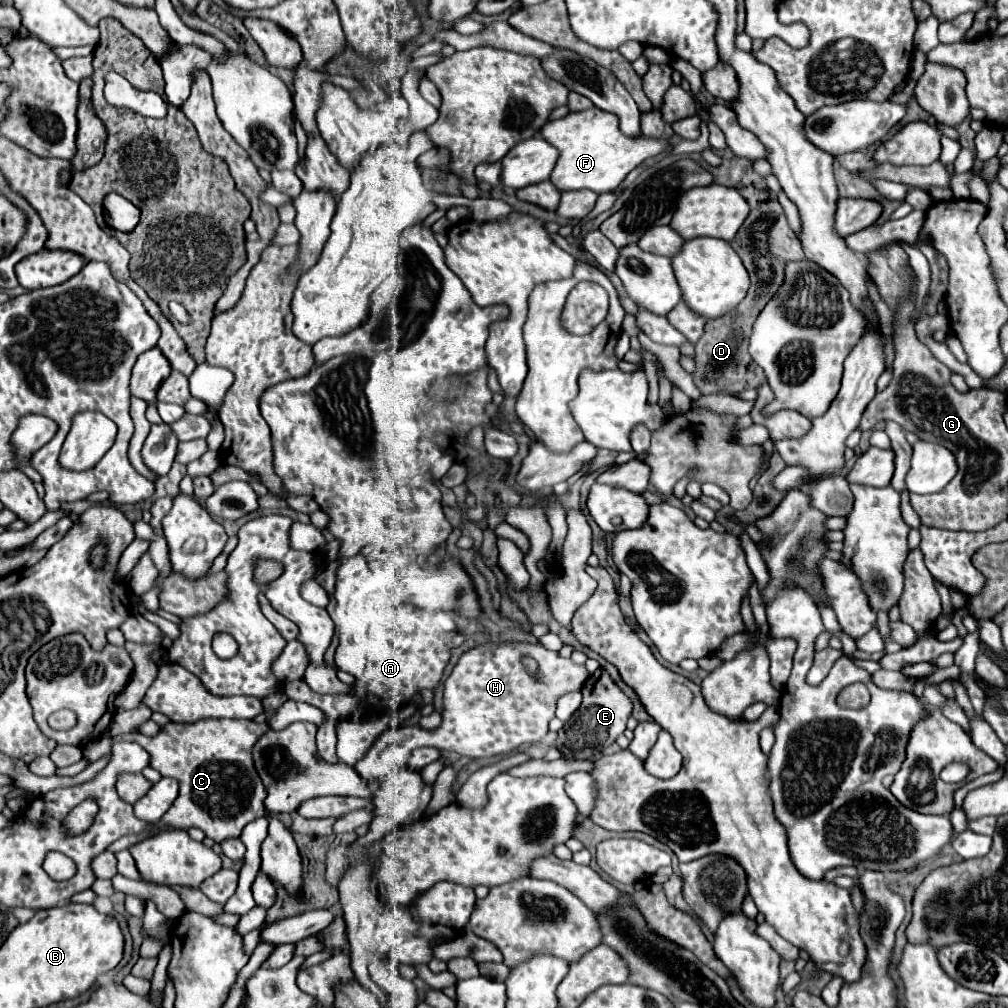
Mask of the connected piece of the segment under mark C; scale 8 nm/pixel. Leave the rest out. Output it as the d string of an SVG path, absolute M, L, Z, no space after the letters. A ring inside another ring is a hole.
M203 719L193 725L169 723L157 737L133 733L133 741L151 755L149 765L163 777L177 779L181 787L175 805L161 821L153 823L154 833L167 825L181 829L199 827L209 839L221 843L229 837L239 837L249 821L263 817L265 787L253 767L251 747L267 729L267 723L245 719Z

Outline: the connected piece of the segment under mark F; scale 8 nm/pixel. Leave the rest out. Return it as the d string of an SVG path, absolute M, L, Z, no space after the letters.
M597 107L569 113L563 119L545 123L541 135L559 149L559 161L551 173L551 181L559 191L591 189L595 193L609 193L617 189L633 167L663 153L671 143L669 139L645 137L643 133L637 137L625 137L619 129L617 117Z

